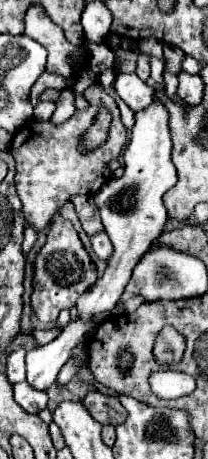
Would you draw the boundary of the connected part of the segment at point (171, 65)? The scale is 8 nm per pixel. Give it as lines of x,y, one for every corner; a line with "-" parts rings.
165,44
163,50
165,50
165,66
167,66
167,70
173,72
173,74
179,74
181,72
183,50
179,50
177,46
169,46
169,44

